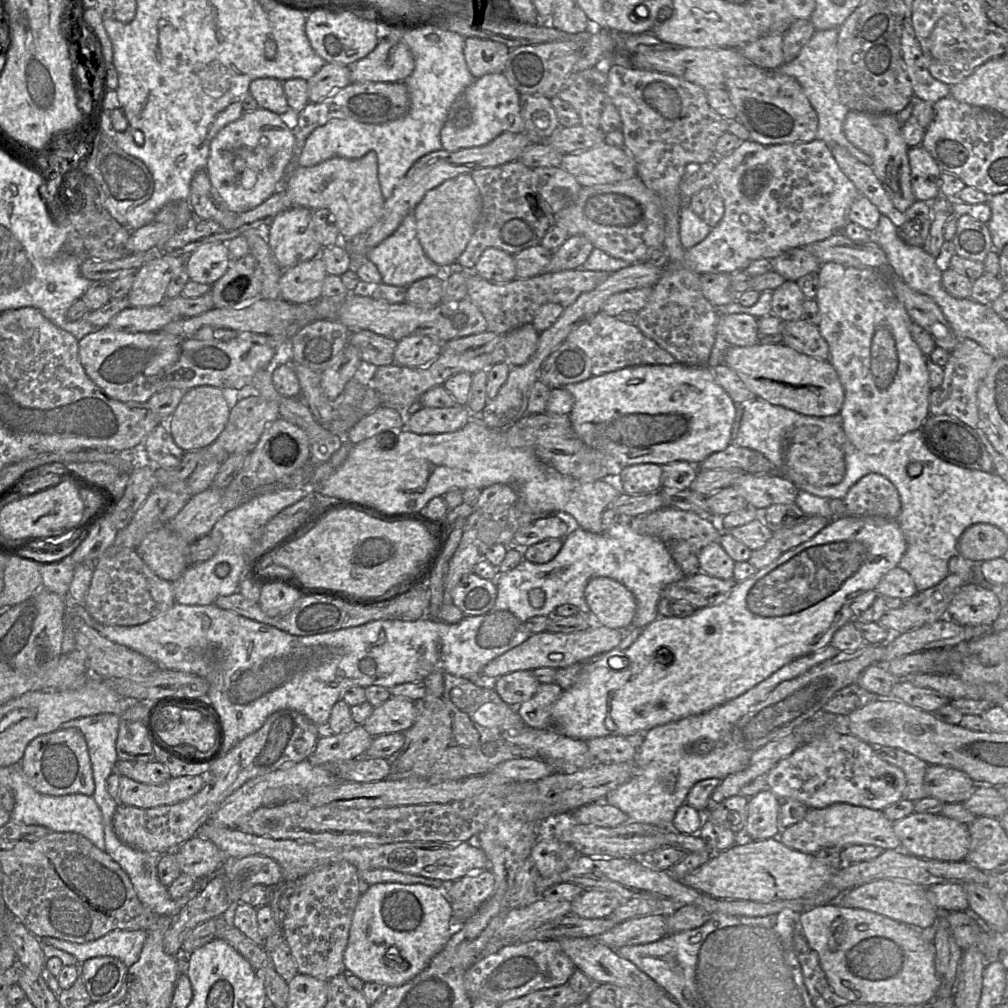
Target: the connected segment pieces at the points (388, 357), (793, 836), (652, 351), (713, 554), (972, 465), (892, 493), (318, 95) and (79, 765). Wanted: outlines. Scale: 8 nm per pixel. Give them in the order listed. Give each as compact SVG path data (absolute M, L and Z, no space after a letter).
M369 330L351 332L348 343L355 346L363 362L375 366L394 363L397 341L378 335Z
M846 803L809 809L801 821L782 829L778 839L788 848L806 854L815 854L825 847L843 849L851 845L874 845L883 850L901 849L901 841L894 832L893 822L886 818L883 811Z
M599 312L569 333L565 341L585 352L591 360L592 376L631 366L677 363L669 352L644 335L636 325L625 323L603 312Z
M713 542L699 552L700 572L720 579L732 579L736 562L719 542Z
M929 415L921 427L928 449L943 461L955 466L995 473L995 468L983 443L979 429L974 429L951 415Z
M871 473L855 483L844 497L847 514L897 520L901 501L896 487L884 476Z
M327 63L307 81L309 102L318 102L350 83L348 66Z
M78 728L57 729L34 738L20 761L33 788L45 795L62 796L94 793L94 779L85 737Z

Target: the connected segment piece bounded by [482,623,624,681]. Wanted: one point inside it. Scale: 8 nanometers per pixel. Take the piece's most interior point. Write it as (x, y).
(555, 650)

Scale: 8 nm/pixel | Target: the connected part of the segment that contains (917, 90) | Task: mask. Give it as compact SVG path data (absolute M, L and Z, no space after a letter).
M912 20L905 22L902 32L902 56L915 97L936 103L950 96L950 85L935 79L928 70L928 60L915 36Z

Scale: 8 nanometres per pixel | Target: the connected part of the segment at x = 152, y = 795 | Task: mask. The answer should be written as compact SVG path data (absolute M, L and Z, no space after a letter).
M120 775L118 801L139 808L152 808L185 800L197 793L203 785L203 775L171 777L157 785L140 783Z

